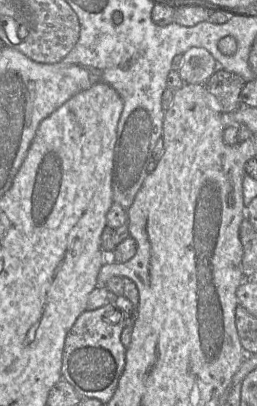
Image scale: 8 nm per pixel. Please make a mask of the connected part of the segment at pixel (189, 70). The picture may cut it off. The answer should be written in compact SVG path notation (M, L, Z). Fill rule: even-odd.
M192 47L182 54L183 63L178 73L184 83L206 84L216 71L216 61L202 47Z

